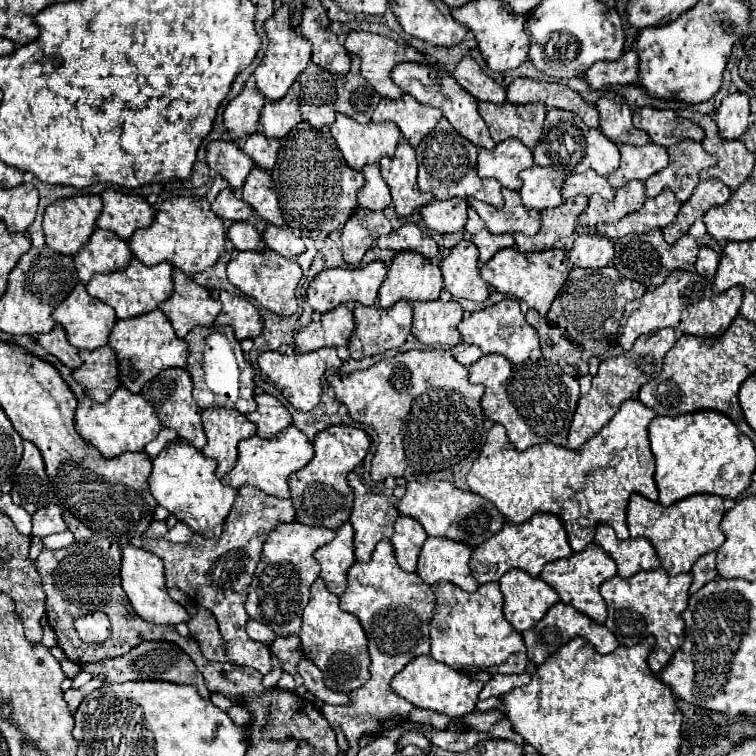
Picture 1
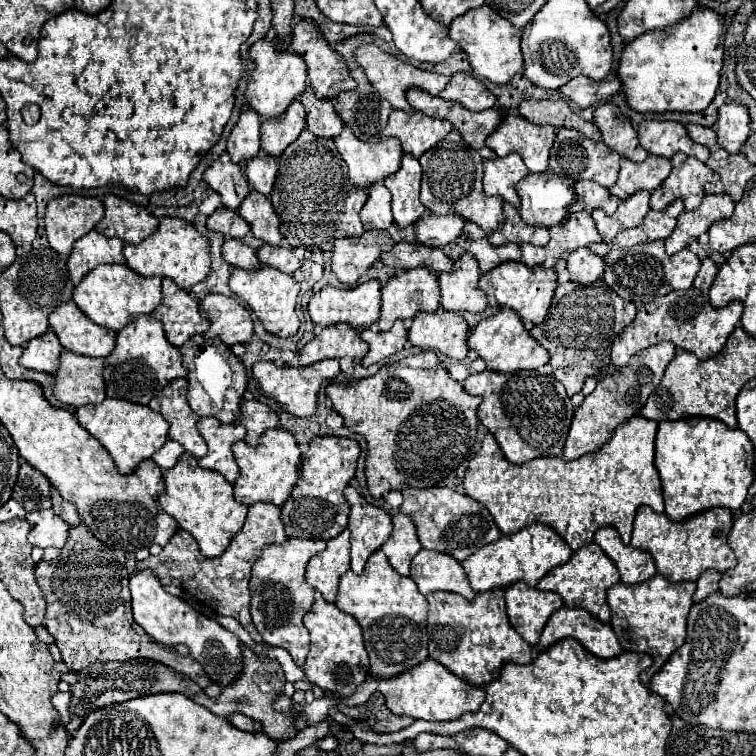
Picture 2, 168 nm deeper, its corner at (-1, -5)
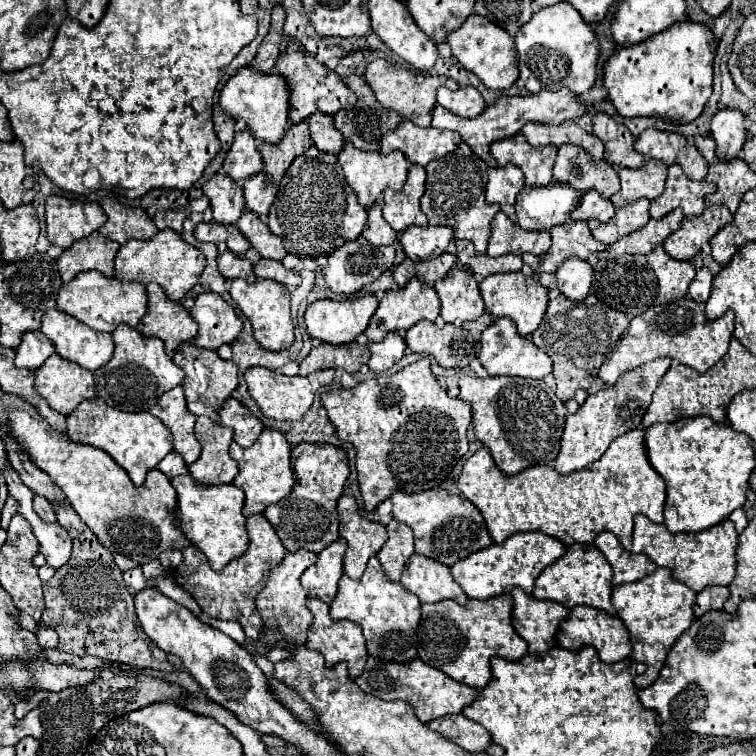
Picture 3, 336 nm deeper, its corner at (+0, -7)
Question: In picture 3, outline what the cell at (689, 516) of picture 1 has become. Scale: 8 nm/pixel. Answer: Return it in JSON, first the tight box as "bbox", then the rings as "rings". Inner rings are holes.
{"bbox":[633,514,737,592],"rings":[[[643,514],[635,516],[633,552],[647,554],[657,566],[671,568],[673,576],[695,592],[701,592],[707,586],[729,586],[733,582],[737,566],[735,550],[737,530],[731,520],[723,520],[721,524],[697,534],[671,534],[663,524],[653,524]]]}

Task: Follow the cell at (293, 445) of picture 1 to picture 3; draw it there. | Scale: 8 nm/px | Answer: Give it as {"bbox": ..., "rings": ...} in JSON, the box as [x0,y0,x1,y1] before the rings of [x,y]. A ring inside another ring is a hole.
{"bbox":[229,428,295,516],"rings":[[[265,428],[251,448],[243,450],[239,444],[233,442],[229,452],[231,452],[233,460],[237,460],[237,464],[239,464],[239,474],[235,476],[233,484],[245,492],[245,508],[243,508],[245,516],[263,512],[269,504],[279,502],[293,490],[295,478],[293,478],[291,456],[289,456],[291,448],[281,432]]]}

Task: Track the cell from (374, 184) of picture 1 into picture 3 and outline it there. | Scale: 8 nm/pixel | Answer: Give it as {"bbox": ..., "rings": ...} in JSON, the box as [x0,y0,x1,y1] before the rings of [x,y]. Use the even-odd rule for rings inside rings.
{"bbox":[363,202,397,246],"rings":[[[375,202],[369,208],[369,218],[363,228],[363,236],[375,246],[391,246],[397,240],[397,232],[385,222],[381,210],[383,210],[383,202]]]}

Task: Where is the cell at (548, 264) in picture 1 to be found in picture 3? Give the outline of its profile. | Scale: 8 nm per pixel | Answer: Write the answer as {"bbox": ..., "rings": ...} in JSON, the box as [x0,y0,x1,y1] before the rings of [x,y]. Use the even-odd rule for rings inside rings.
{"bbox":[479,272,549,336],"rings":[[[507,272],[507,274],[493,274],[487,276],[481,284],[479,284],[481,296],[485,300],[485,310],[489,314],[493,314],[495,318],[511,318],[517,326],[517,332],[521,336],[529,336],[541,322],[549,296],[547,296],[547,288],[543,288],[535,278],[525,276],[523,272]]]}

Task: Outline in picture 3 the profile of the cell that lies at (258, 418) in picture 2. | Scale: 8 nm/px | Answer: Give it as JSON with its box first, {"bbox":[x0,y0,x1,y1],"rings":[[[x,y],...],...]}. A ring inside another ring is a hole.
{"bbox":[219,398,263,448],"rings":[[[227,398],[219,408],[219,418],[223,426],[233,428],[233,440],[241,448],[249,448],[263,430],[263,424],[235,398]]]}

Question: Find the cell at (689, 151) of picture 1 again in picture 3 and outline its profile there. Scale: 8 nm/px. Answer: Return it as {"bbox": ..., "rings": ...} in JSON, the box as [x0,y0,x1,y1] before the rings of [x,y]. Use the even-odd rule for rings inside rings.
{"bbox":[649,166,715,218],"rings":[[[669,166],[669,176],[665,182],[665,192],[657,198],[651,200],[649,214],[651,218],[663,218],[675,208],[681,208],[687,218],[701,216],[705,210],[705,196],[715,192],[715,184],[709,182],[695,182],[689,180],[679,166]]]}

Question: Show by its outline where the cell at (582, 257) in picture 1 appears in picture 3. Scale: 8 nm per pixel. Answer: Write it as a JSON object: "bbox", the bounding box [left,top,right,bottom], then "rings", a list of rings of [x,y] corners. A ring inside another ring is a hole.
{"bbox":[555,258,593,302],"rings":[[[569,258],[557,268],[555,278],[557,278],[557,288],[561,290],[565,298],[573,302],[581,302],[589,294],[589,286],[593,280],[593,268],[585,260]]]}

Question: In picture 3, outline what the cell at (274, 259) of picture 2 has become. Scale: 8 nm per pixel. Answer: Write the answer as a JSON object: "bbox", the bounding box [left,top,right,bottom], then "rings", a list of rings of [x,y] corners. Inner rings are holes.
{"bbox":[253,258,301,292],"rings":[[[261,258],[255,268],[253,268],[255,276],[257,278],[263,278],[263,280],[275,280],[283,286],[287,286],[289,292],[293,292],[297,288],[297,284],[301,282],[301,278],[295,274],[295,272],[289,272],[283,268],[281,262],[277,260],[267,260],[267,258]]]}

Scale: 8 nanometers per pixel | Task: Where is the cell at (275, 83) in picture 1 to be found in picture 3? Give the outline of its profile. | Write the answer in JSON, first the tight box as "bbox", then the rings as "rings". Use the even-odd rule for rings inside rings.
{"bbox":[219,66,289,144],"rings":[[[251,66],[241,68],[221,90],[219,106],[235,120],[243,120],[251,134],[267,144],[279,144],[289,126],[289,88],[279,74],[261,74]]]}

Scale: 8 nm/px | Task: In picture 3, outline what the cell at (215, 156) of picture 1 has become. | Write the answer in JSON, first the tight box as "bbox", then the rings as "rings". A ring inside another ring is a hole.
{"bbox":[203,174,245,224],"rings":[[[215,174],[211,180],[207,180],[203,186],[203,194],[211,202],[213,222],[235,224],[245,210],[243,188],[225,174]]]}

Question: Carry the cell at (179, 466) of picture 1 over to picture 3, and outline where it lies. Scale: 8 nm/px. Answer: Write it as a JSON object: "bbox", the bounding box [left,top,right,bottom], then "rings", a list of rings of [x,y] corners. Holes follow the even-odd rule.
{"bbox":[171,474,249,570],"rings":[[[189,474],[177,476],[171,480],[173,488],[179,496],[179,518],[181,528],[187,538],[207,556],[213,570],[223,570],[231,560],[245,554],[249,548],[249,536],[245,530],[245,516],[243,516],[243,500],[245,494],[233,486],[205,486],[195,482]]]}

